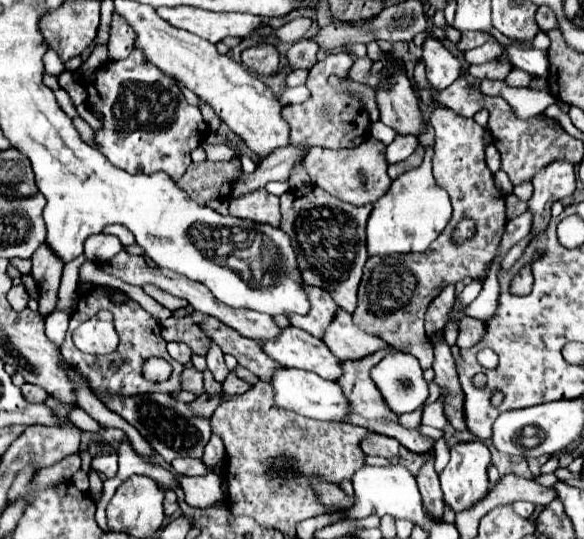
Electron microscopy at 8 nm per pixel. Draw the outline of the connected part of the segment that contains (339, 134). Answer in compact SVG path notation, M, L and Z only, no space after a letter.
M343 51L329 53L323 63L315 63L315 67L311 69L309 79L307 79L307 83L311 83L311 99L301 105L287 105L281 111L283 121L291 129L291 133L289 133L291 145L305 147L305 149L309 149L313 145L341 149L341 147L355 147L369 137L371 119L369 119L369 113L365 111L363 103L353 99L347 91L329 87L329 83L327 83L327 77L331 73L335 73L339 77L347 77L347 71L351 65L353 65L353 59Z

